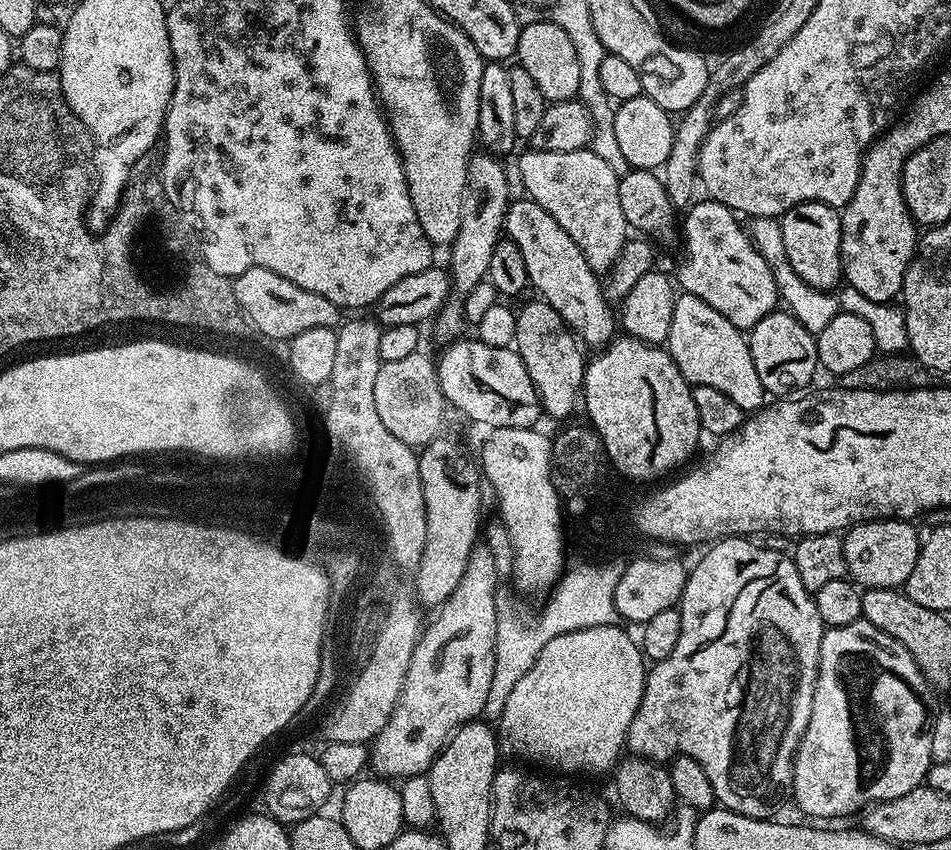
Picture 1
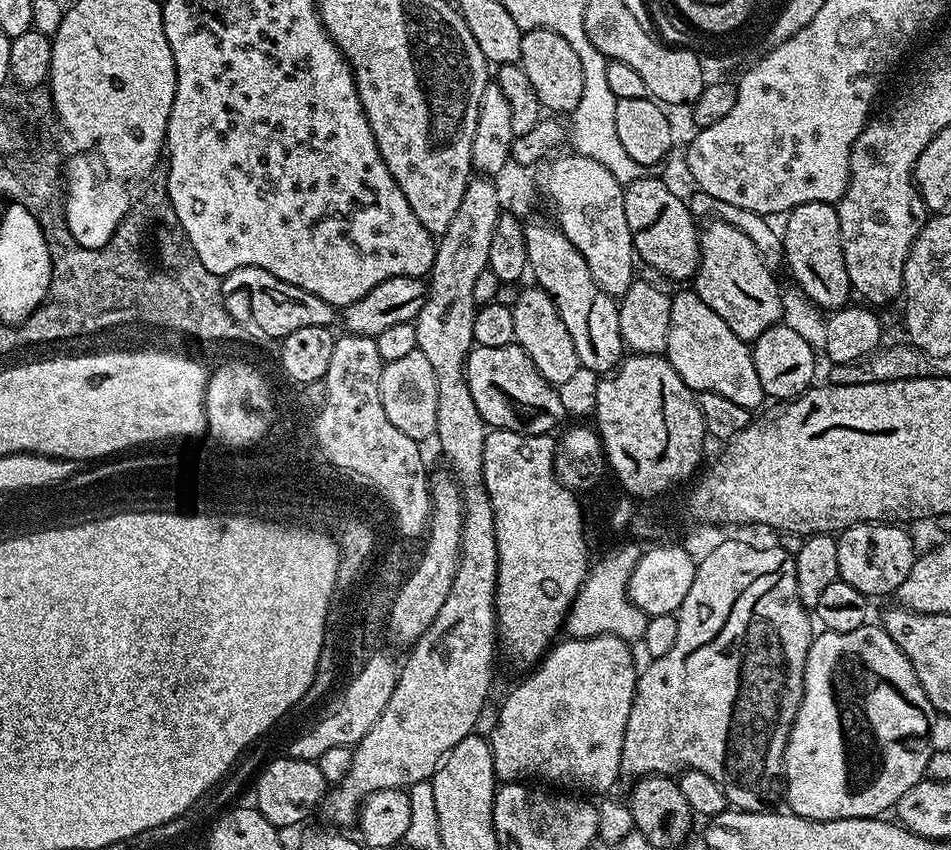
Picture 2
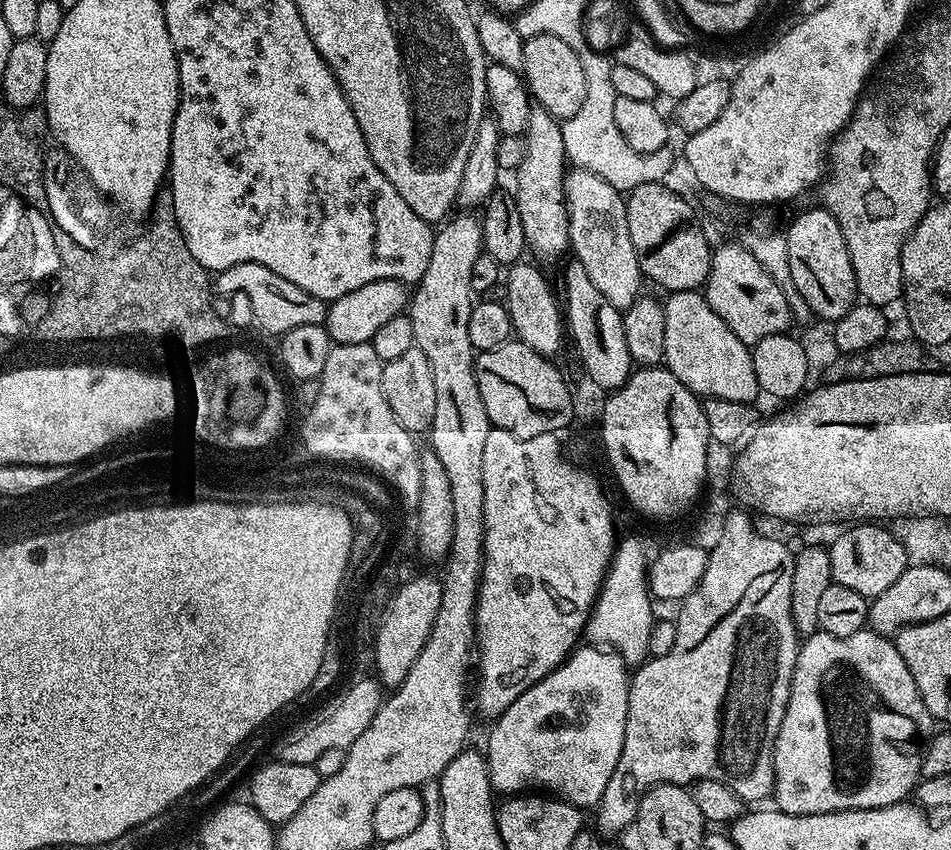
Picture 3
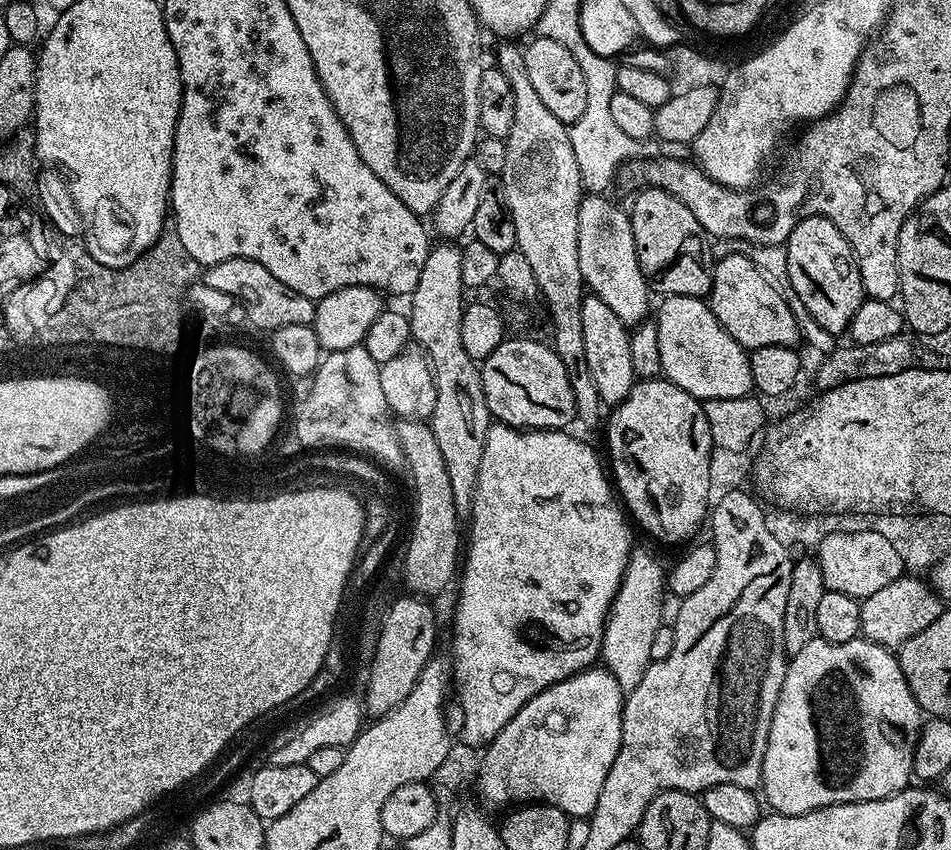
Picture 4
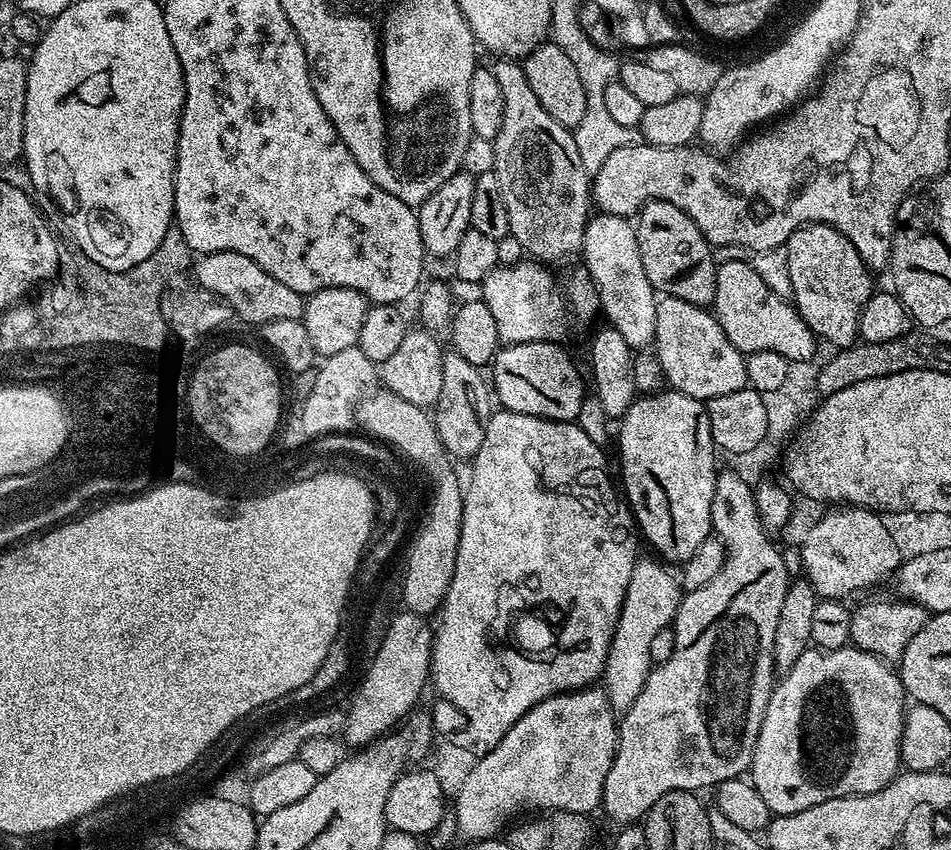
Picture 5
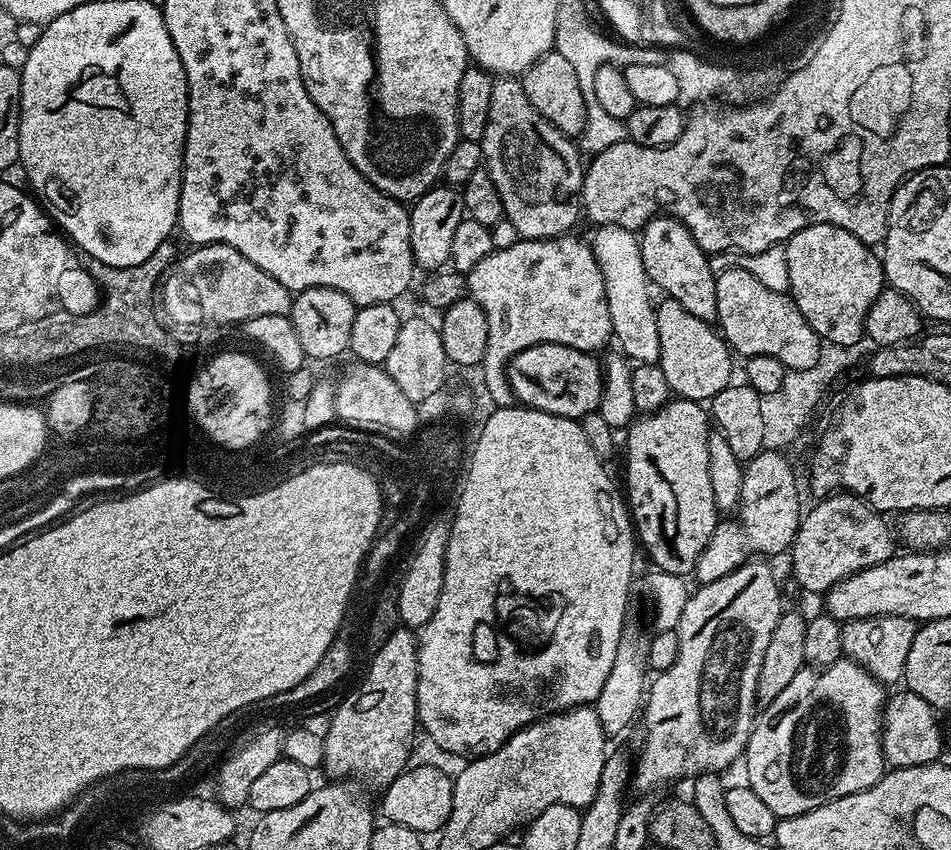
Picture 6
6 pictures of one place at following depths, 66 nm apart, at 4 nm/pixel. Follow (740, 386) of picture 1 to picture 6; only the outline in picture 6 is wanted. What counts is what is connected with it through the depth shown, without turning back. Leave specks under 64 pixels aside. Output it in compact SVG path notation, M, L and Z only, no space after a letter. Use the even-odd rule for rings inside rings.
M667 298L661 301L656 304L656 321L662 374L666 374L666 382L670 382L673 393L679 399L711 401L718 394L718 390L733 383L734 353L729 348L728 341L709 321L694 318L694 314L690 314L686 306L678 306L678 302Z

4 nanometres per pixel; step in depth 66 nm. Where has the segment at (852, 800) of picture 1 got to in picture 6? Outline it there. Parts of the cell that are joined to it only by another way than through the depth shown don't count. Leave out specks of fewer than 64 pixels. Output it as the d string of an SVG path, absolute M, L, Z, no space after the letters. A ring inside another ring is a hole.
M841 658L832 665L801 668L800 672L794 674L794 678L786 685L786 690L782 690L782 694L778 694L778 698L774 698L774 702L763 705L762 711L757 715L756 725L752 727L752 733L748 739L748 749L742 757L742 765L744 764L745 770L748 771L748 777L746 777L748 787L754 790L754 794L758 794L758 798L762 798L762 802L766 802L766 806L770 806L770 810L774 810L777 818L783 818L806 814L826 802L834 802L838 798L846 798L846 794L858 794L870 786L874 786L882 779L886 771L882 738L880 737L885 703L885 685L874 679L864 668L859 668L852 660Z

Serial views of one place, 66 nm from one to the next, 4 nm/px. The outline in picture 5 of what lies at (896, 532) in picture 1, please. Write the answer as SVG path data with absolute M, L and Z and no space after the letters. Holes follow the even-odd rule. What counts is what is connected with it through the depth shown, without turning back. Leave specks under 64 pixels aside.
M836 506L833 512L826 511L819 517L817 524L802 544L799 545L800 560L804 563L803 575L814 586L817 597L825 600L843 601L846 596L852 596L863 588L872 588L876 580L886 576L891 577L902 563L898 549L890 538L889 531L882 526L880 516L871 508L858 508L855 506Z

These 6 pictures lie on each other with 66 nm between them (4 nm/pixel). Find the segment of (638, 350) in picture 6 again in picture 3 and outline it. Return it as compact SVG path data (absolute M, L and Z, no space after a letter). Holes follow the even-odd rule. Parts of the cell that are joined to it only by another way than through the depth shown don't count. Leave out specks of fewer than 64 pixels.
M581 168L567 173L564 193L568 195L568 242L571 251L576 251L575 263L582 265L590 282L594 282L594 286L598 286L598 290L606 294L606 302L621 310L629 308L636 301L636 297L641 295L642 273L634 242L630 242L630 226L626 226L625 197L618 190L614 190L610 182L602 182L598 174L590 174Z

